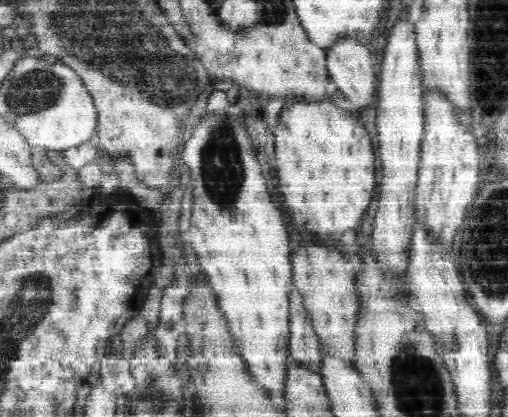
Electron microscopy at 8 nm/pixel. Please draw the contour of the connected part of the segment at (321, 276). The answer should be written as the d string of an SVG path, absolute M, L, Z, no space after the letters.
M305 244L294 252L293 281L295 289L302 295L303 305L319 336L323 358L342 358L355 362L355 328L362 314L362 294L359 294L358 275L353 258L344 256L346 250L336 247Z

